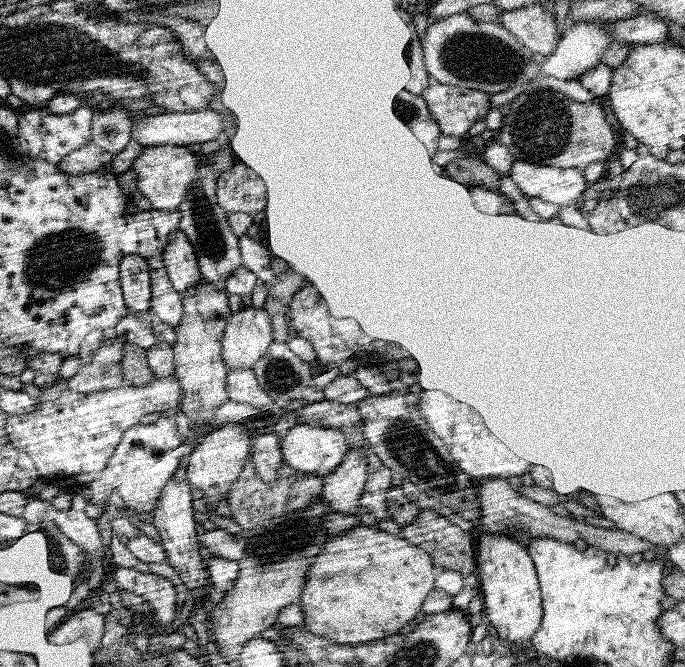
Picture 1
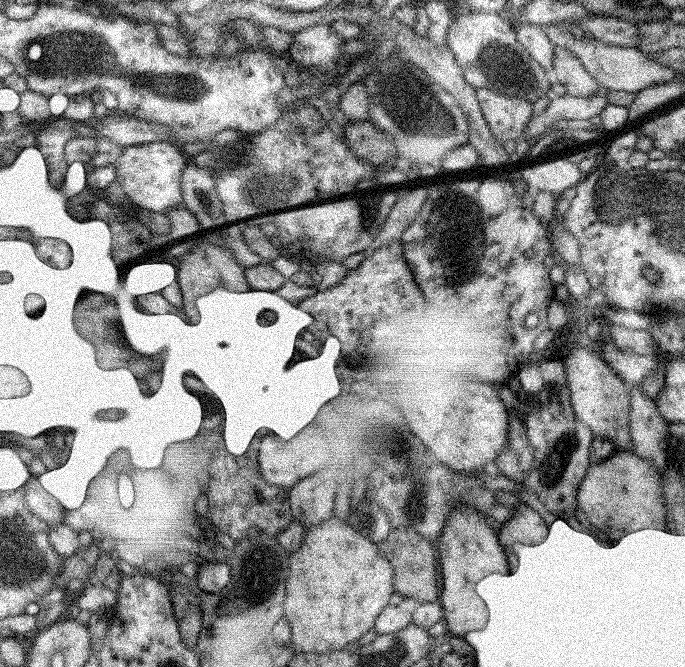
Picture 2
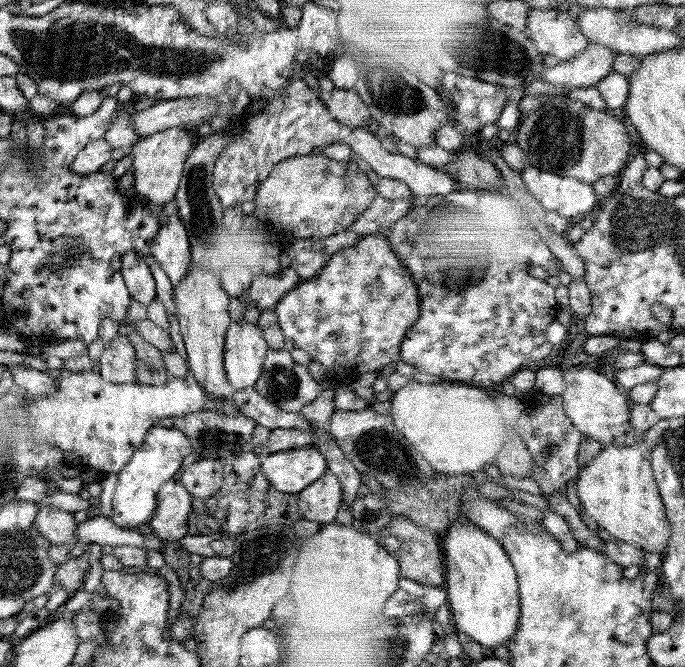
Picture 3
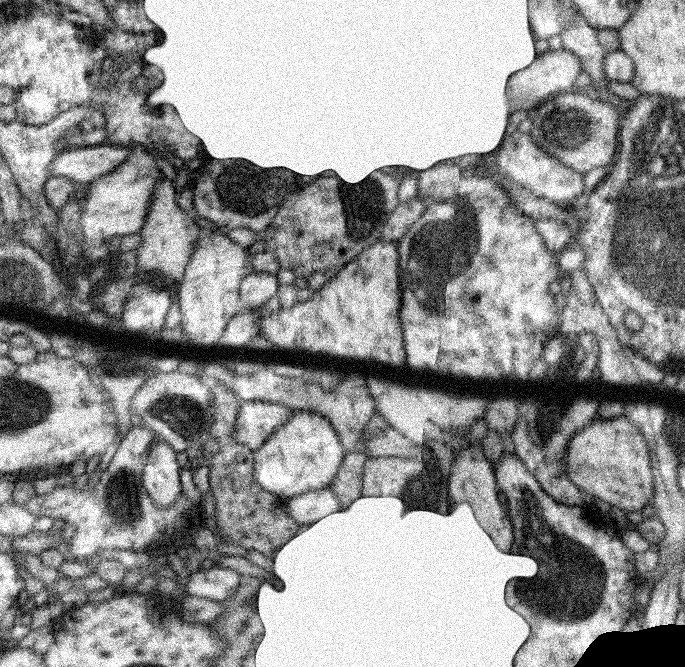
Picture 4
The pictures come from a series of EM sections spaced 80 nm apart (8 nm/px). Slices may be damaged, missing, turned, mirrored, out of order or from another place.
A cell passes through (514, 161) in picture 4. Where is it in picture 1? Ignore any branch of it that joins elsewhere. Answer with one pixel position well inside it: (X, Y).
(561, 187)

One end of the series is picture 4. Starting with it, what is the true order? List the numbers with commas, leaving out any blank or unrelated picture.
4, 2, 3, 1

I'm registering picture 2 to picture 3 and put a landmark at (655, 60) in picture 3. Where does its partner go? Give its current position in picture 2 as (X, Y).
(658, 94)

